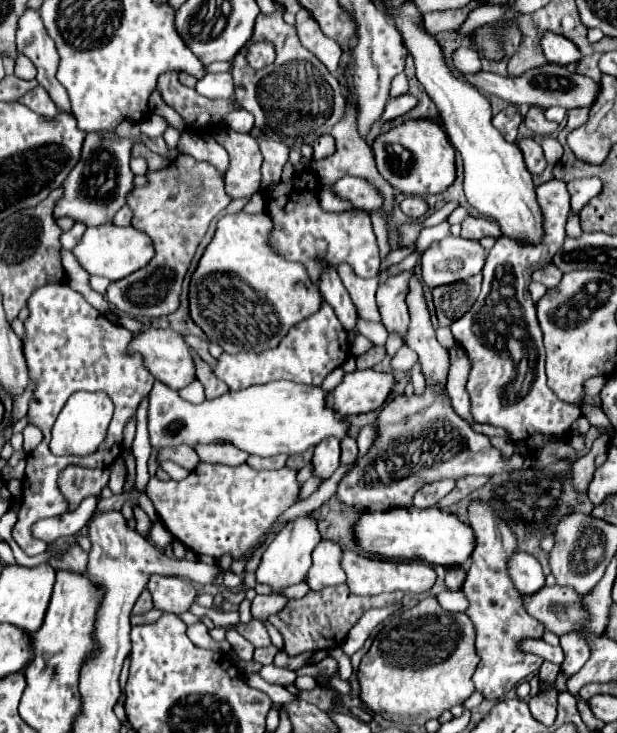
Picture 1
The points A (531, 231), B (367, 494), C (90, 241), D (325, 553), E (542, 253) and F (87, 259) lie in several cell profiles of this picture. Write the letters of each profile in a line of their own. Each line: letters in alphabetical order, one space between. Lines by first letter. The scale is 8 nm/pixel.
A
B
C F
D
E

